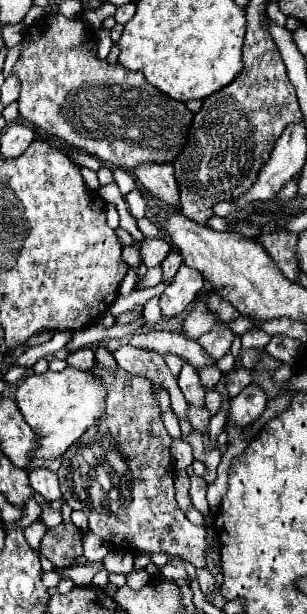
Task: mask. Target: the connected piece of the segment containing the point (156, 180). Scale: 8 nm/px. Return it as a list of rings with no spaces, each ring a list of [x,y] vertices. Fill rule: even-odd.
[[[139,165],[135,173],[137,181],[147,193],[161,199],[169,207],[179,207],[179,185],[173,165]]]

